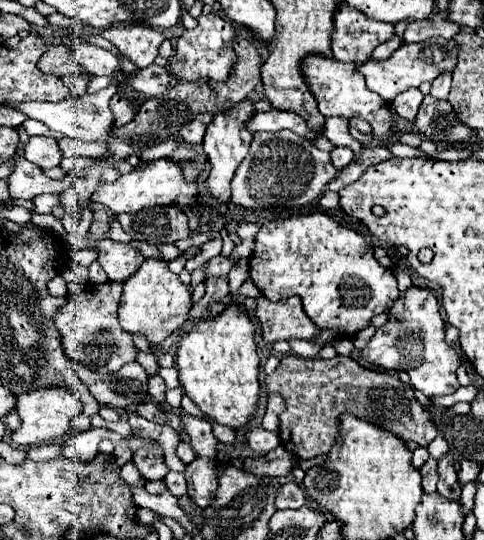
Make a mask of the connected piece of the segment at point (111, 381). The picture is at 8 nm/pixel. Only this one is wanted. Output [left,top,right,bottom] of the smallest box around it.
[75,362,149,408]

